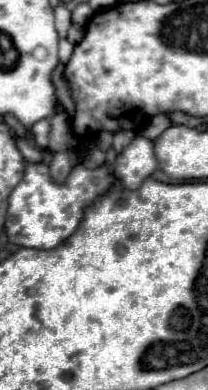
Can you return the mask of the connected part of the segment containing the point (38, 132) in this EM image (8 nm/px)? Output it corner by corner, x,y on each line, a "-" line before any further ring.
39,120
33,124
33,134
39,146
47,146
47,134
49,134
49,120

